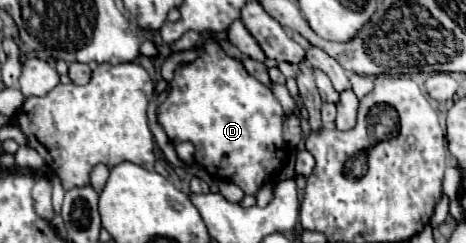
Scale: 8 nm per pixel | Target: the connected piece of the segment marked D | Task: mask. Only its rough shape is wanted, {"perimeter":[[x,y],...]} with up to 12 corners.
{"perimeter":[[214,39],[158,123],[256,195],[282,167],[282,107]]}

